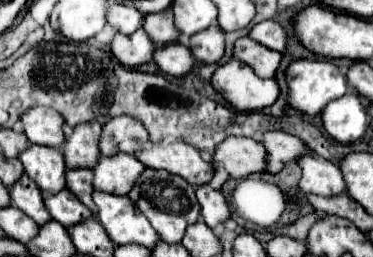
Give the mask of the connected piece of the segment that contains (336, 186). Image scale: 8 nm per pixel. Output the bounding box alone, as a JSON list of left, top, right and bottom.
[298,156,346,198]

